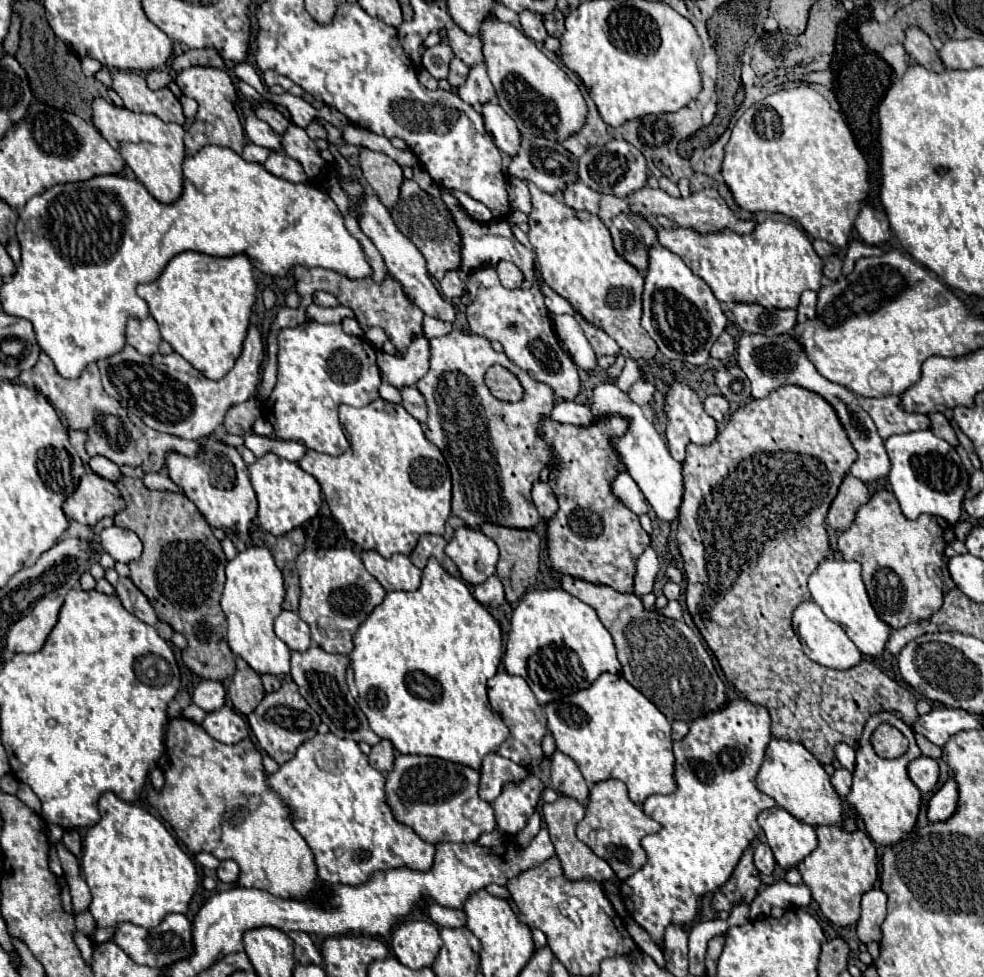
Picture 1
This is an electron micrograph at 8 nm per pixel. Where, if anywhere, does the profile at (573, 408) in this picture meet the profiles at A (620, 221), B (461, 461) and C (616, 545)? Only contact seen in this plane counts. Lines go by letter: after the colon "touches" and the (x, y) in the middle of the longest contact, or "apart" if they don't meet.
A: apart
B: touches (553, 408)
C: touches (570, 424)

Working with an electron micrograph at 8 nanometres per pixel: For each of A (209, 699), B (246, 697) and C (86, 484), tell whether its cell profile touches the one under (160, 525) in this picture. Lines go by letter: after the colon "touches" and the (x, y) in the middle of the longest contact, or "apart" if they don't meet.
A: touches (213, 680)
B: touches (234, 671)
C: touches (122, 498)

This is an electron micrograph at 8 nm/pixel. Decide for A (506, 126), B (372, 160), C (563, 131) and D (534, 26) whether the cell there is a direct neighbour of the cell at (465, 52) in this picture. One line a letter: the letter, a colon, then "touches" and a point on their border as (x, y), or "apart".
A: apart
B: apart
C: touches (482, 49)
D: apart

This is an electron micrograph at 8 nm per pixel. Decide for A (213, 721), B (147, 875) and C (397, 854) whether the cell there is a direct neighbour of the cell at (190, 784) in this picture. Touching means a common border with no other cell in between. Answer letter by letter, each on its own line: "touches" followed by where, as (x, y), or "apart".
A: touches (220, 741)
B: touches (176, 837)
C: touches (295, 827)

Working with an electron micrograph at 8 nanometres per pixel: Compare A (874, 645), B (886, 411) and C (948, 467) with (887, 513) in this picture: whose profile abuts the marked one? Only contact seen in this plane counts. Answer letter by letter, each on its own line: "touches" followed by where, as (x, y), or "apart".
A: touches (866, 591)
B: apart
C: touches (919, 514)

